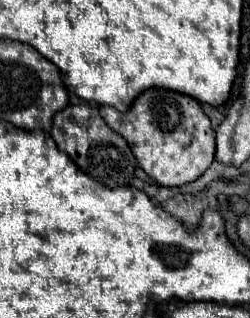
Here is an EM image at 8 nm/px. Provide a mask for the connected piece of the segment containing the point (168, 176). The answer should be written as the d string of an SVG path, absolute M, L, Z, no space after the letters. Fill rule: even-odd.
M166 89L144 91L126 113L100 107L102 119L130 145L138 165L160 185L180 187L196 181L214 161L216 139L198 101Z

